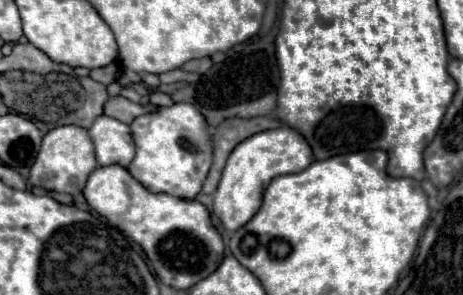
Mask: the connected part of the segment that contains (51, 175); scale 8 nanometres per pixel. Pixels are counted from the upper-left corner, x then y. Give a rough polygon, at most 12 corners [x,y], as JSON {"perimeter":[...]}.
{"perimeter":[[80,126],[50,130],[30,184],[80,194],[96,168]]}

